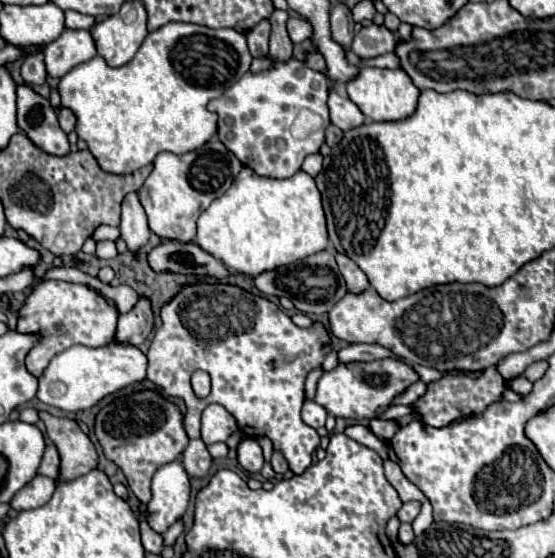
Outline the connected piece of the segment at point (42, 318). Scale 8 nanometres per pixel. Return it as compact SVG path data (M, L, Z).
M47 280L39 282L31 288L31 294L25 298L21 310L17 312L17 332L19 334L37 334L39 342L29 350L25 358L25 368L39 378L49 366L51 358L75 344L97 348L105 346L115 336L117 326L117 306L107 302L97 290L91 290L85 284L71 284L63 280Z

